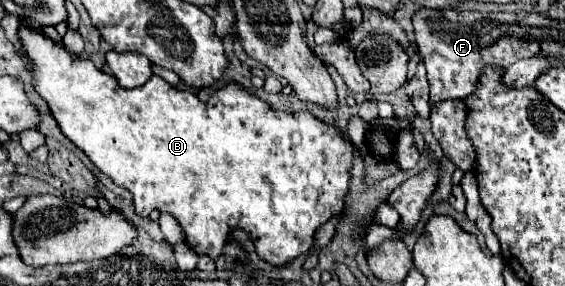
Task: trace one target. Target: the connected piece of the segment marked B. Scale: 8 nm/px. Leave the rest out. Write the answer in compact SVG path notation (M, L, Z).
M25 24L19 26L19 40L23 46L25 56L31 60L31 70L33 70L33 88L35 92L47 102L53 118L59 124L59 130L77 146L81 148L89 160L105 174L109 176L115 184L127 188L133 194L133 202L135 202L135 212L139 216L149 216L149 212L153 208L157 208L159 212L169 212L177 218L177 222L181 224L183 232L187 234L185 242L197 252L197 254L207 254L213 260L217 260L219 254L225 254L229 262L233 262L237 256L243 256L241 250L237 250L233 244L227 244L227 236L233 228L243 228L251 240L257 246L257 254L267 260L273 266L283 266L291 260L295 260L301 254L307 254L313 246L313 234L315 230L327 222L331 216L339 214L345 206L345 194L347 194L347 184L349 184L349 170L351 170L351 146L341 138L341 134L335 128L329 128L325 124L321 124L313 114L309 112L277 112L273 108L269 108L269 104L265 104L263 100L259 100L257 96L251 96L249 92L245 92L241 86L237 84L227 84L223 86L225 90L221 90L221 96L211 96L209 102L201 102L193 92L189 90L179 90L169 86L163 78L159 76L151 76L149 82L145 82L143 86L135 88L135 90L125 90L119 88L117 80L111 74L101 72L99 68L95 68L93 62L83 62L79 56L75 56L73 52L69 52L63 44L53 42L51 38L47 38L43 32L33 30Z

